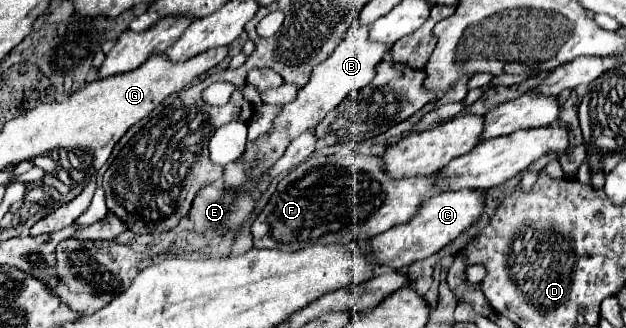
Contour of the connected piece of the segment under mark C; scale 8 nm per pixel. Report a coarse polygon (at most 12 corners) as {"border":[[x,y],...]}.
{"border":[[448,191],[370,239],[376,261],[402,269],[470,229],[486,191]]}

